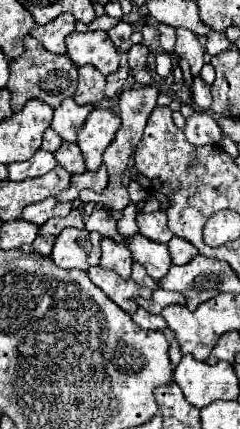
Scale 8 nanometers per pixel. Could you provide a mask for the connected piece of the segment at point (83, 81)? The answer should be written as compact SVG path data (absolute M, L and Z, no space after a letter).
M82 65L78 67L80 81L78 91L74 95L74 101L78 105L96 105L104 99L104 75L94 65Z

